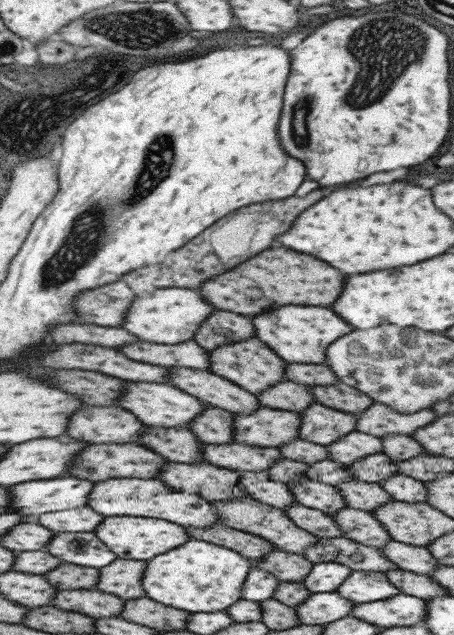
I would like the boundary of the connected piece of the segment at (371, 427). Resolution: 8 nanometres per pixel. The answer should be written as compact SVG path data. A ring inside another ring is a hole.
M373 402L368 409L355 414L355 417L357 418L355 431L383 438L387 434L405 436L413 434L415 429L435 421L436 415L427 407L415 413L397 413L393 408Z

